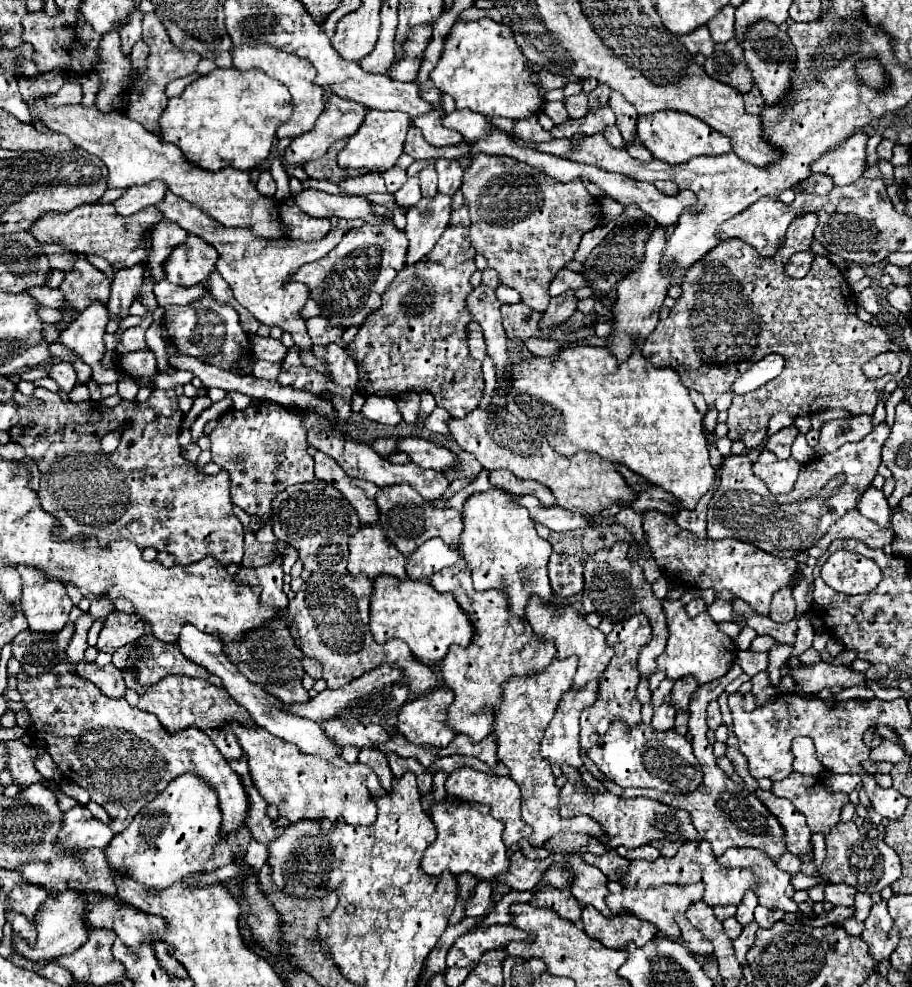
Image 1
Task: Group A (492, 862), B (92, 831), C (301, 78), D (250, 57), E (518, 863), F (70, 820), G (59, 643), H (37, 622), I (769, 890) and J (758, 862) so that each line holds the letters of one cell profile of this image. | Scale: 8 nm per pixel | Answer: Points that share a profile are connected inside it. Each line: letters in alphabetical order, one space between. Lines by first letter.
A
B F
C D
E
G
H
I J

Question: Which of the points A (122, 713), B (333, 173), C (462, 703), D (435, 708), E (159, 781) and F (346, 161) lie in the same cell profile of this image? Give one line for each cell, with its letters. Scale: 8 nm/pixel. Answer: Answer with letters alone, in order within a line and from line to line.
A E
B
C
D
F

